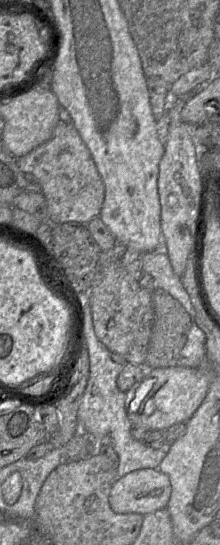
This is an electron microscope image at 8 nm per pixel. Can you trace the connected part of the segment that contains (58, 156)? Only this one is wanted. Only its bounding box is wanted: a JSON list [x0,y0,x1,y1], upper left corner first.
[17,121,105,225]

